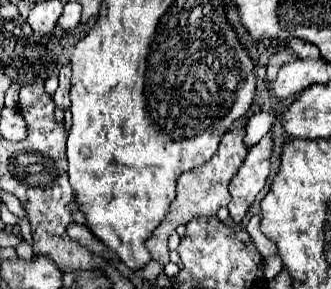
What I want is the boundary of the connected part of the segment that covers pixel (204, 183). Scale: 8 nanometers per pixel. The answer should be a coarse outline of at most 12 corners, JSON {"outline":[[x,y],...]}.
{"outline":[[244,127],[230,129],[204,165],[176,183],[170,213],[146,241],[168,263],[168,235],[228,205],[246,159]]}

